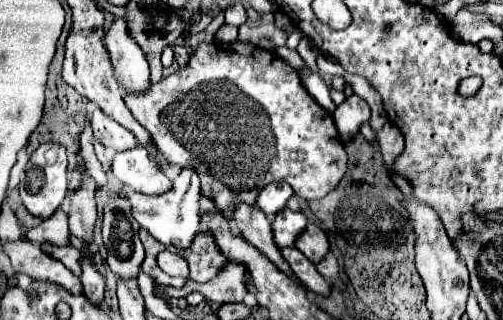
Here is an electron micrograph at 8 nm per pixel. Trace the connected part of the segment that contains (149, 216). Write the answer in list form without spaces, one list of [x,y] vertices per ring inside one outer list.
[[[182,169],[172,179],[172,189],[164,195],[142,195],[132,191],[126,193],[132,217],[140,223],[140,227],[162,245],[174,245],[178,249],[188,249],[200,231],[200,197],[200,179],[194,169]]]

